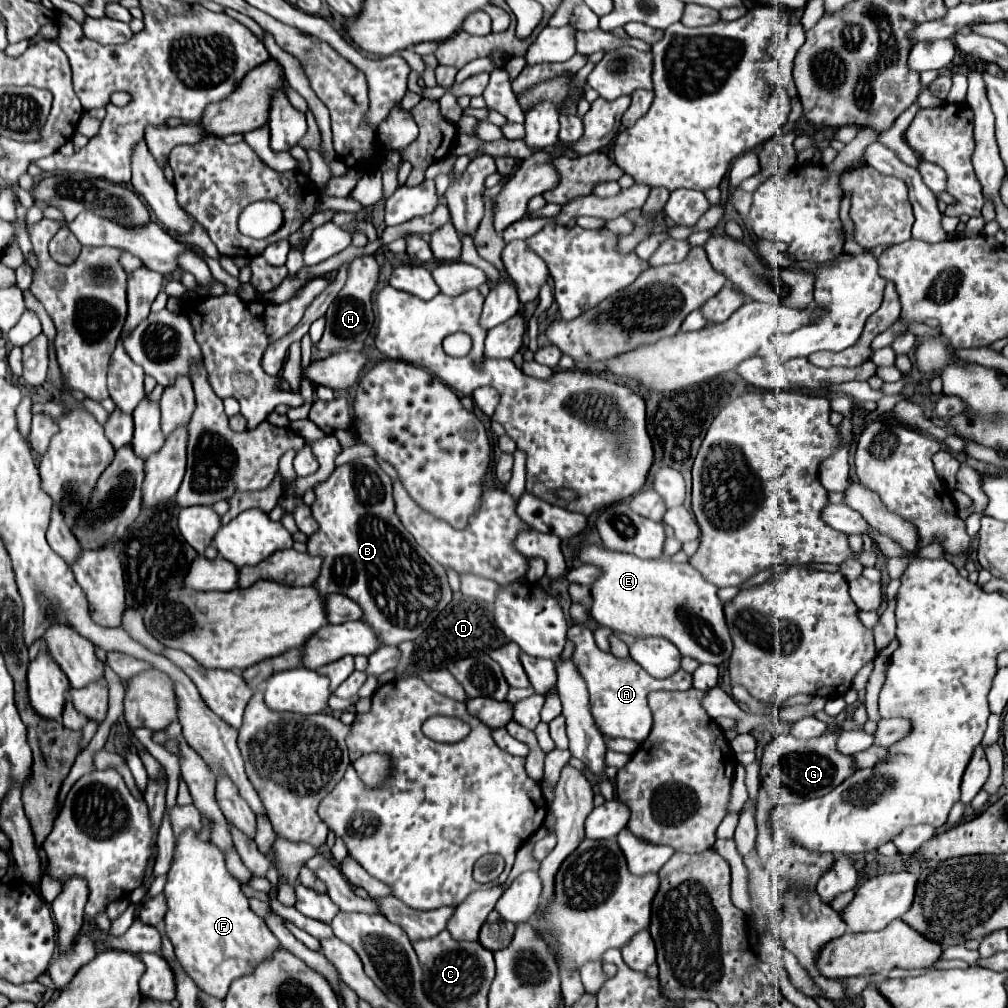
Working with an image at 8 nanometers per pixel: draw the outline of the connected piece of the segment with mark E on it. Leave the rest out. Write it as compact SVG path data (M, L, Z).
M597 545L583 547L579 557L583 563L599 565L603 569L603 575L591 585L591 593L593 593L591 617L599 625L635 637L665 637L679 649L681 655L691 657L699 663L721 665L731 657L733 641L725 625L723 603L717 597L717 587L705 581L691 563L673 563L669 559L639 559L629 553L617 553Z

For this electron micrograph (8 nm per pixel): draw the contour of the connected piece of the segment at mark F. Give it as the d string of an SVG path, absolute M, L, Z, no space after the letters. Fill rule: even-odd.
M191 829L175 843L175 861L163 893L169 907L165 933L175 947L175 955L195 985L211 997L223 999L233 979L249 975L261 961L283 947L265 921L251 911L241 883L225 867L223 853L215 845L199 841Z

